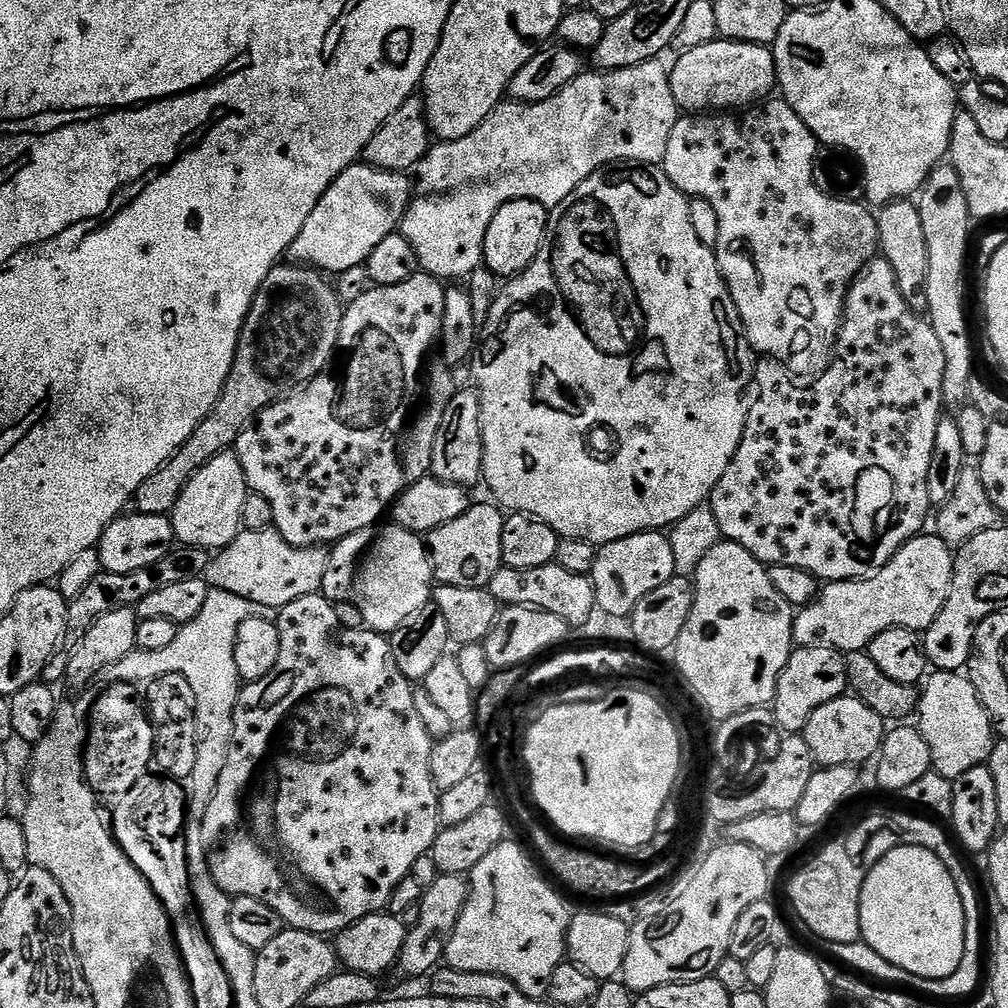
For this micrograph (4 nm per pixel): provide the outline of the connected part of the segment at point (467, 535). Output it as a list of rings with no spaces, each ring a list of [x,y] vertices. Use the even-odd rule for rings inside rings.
[[[473,503],[454,522],[438,526],[438,530],[427,533],[426,547],[432,561],[432,574],[437,585],[487,588],[504,563],[502,558],[502,526],[505,513],[495,503]]]

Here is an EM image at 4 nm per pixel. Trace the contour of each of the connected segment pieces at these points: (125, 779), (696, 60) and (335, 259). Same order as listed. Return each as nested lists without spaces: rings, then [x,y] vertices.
[[[116,682],[96,700],[92,717],[86,720],[86,743],[84,745],[84,777],[97,797],[124,796],[138,782],[149,775],[153,767],[156,749],[156,729],[145,705],[136,701],[131,683]]]
[[[717,38],[678,56],[670,68],[670,90],[674,90],[674,102],[684,114],[748,110],[767,101],[777,87],[774,54],[763,44]]]
[[[354,162],[320,193],[318,206],[304,218],[302,230],[289,243],[287,259],[324,274],[348,272],[359,264],[367,265],[374,246],[393,235],[408,213],[414,199],[414,184],[408,179],[403,172],[383,172],[366,163]]]

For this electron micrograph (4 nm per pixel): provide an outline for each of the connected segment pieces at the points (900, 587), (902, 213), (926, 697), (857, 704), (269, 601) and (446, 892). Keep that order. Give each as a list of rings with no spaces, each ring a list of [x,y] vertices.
[[[921,534],[906,542],[894,554],[891,562],[880,572],[867,576],[864,580],[834,580],[819,589],[812,603],[799,609],[792,622],[792,642],[795,647],[809,648],[822,646],[836,648],[845,654],[863,653],[878,634],[891,628],[909,628],[912,632],[923,633],[938,618],[942,606],[946,606],[952,589],[953,549],[941,536]]]
[[[908,198],[893,200],[879,209],[878,223],[880,252],[882,258],[890,262],[902,296],[915,312],[927,313],[926,278],[930,274],[930,250],[926,250],[926,230],[922,230],[922,214],[919,207]]]
[[[933,671],[923,681],[922,691],[918,696],[919,716],[918,727],[922,738],[926,738],[926,746],[930,746],[932,767],[937,774],[954,782],[959,776],[966,774],[966,770],[987,765],[994,743],[994,725],[978,698],[978,690],[974,690],[967,675]]]
[[[845,694],[834,698],[834,702],[826,702],[826,706],[818,706],[818,710],[814,710],[810,722],[804,727],[802,735],[820,768],[861,766],[868,759],[871,761],[884,745],[885,720],[877,712],[870,710],[870,706],[866,706],[859,695],[852,695]]]
[[[241,530],[225,548],[219,549],[209,559],[208,569],[203,579],[207,580],[209,589],[226,590],[226,594],[238,594],[238,598],[246,598],[250,602],[258,602],[258,606],[266,606],[269,610],[279,610],[290,602],[298,602],[298,598],[315,596],[323,589],[328,565],[329,549],[324,546],[314,548],[295,548],[282,538],[275,530],[269,532],[248,532]]]
[[[458,874],[439,875],[434,879],[434,884],[423,889],[423,896],[418,903],[421,908],[421,920],[414,926],[408,928],[408,937],[402,948],[402,954],[398,961],[398,972],[404,976],[424,976],[427,977],[433,970],[441,967],[444,960],[444,951],[454,934],[454,926],[458,926],[458,918],[468,901],[468,890],[470,880],[468,876]]]

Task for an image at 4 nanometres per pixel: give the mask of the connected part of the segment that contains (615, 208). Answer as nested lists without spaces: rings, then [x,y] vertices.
[[[659,167],[633,169],[633,172],[612,170],[586,178],[571,198],[559,208],[551,209],[548,239],[528,269],[511,277],[505,283],[508,285],[497,291],[488,320],[482,325],[478,351],[470,364],[476,375],[474,387],[480,394],[480,429],[484,439],[482,480],[492,491],[491,499],[509,513],[522,512],[546,522],[565,540],[581,540],[597,546],[618,542],[639,532],[671,529],[690,510],[701,507],[711,497],[742,442],[748,417],[743,392],[753,387],[756,375],[757,357],[720,272],[716,253],[698,238],[690,223],[689,197],[679,192]]]

